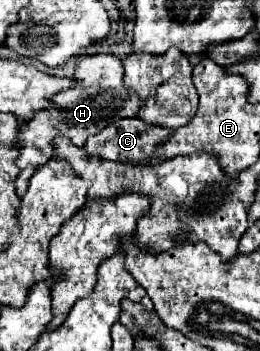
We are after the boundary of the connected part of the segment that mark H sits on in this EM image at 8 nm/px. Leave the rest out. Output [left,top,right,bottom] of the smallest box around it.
[17,54,139,166]

